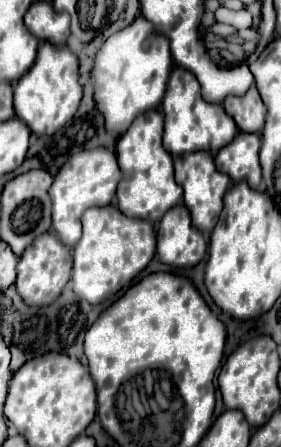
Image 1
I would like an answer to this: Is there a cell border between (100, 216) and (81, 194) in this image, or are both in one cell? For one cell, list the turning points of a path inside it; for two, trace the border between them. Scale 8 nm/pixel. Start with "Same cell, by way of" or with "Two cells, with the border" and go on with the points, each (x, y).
Two cells, with the border (72, 247), (75, 246), (81, 237), (81, 218), (84, 211), (90, 207), (103, 207), (114, 203)

